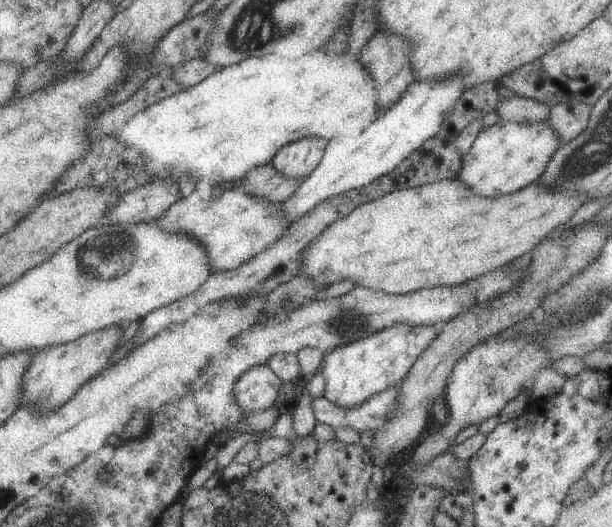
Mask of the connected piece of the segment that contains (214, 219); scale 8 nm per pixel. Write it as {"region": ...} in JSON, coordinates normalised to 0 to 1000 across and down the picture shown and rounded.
{"region":[[[392,347],[368,353],[363,366],[348,374],[343,370],[346,357],[340,349],[320,353],[320,357],[304,374],[291,378],[279,387],[271,402],[255,417],[257,427],[271,440],[304,442],[317,450],[335,471],[342,503],[350,514],[377,514],[389,509],[397,497],[405,497],[408,490],[423,478],[433,476],[466,444],[474,421],[467,421],[462,402],[456,398],[456,389],[449,389],[440,380],[430,378],[404,366]]]}

